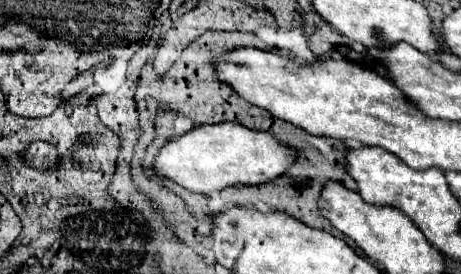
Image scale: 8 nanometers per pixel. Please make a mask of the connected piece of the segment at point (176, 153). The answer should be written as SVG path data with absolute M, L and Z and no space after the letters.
M234 122L196 126L172 138L154 160L154 176L170 180L190 192L208 194L234 184L262 184L286 172L294 160L294 150L284 148L268 132L254 132Z

